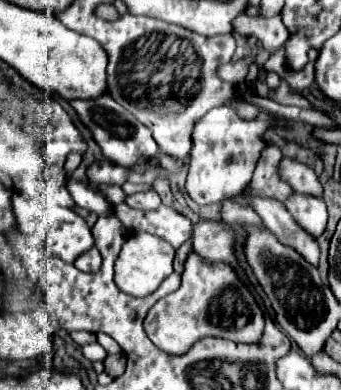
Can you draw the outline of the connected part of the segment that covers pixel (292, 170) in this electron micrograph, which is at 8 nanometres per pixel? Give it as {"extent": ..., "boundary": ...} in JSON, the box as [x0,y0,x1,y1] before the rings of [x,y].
{"extent":[281,158,323,196],"boundary":[[[291,158],[281,160],[281,178],[285,178],[285,182],[289,182],[289,186],[293,186],[297,194],[321,196],[323,192],[317,174],[307,164],[301,164],[297,160]]]}

